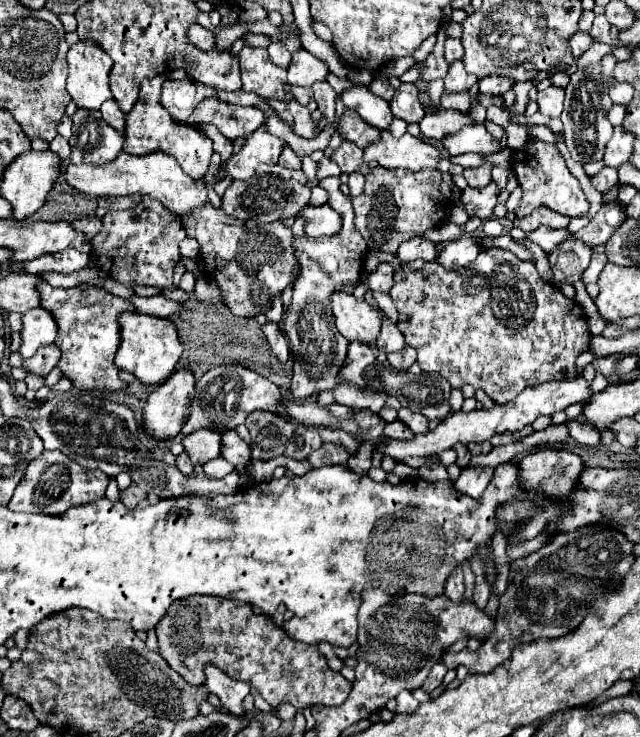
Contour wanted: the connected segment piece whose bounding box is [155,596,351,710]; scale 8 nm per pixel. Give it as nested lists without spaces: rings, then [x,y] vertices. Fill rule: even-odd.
[[[189,596],[169,606],[165,616],[157,622],[155,632],[159,642],[159,654],[181,678],[185,678],[185,682],[193,686],[201,686],[205,682],[203,668],[207,664],[213,664],[227,676],[235,676],[237,680],[249,682],[271,706],[279,706],[283,702],[289,702],[299,710],[305,710],[307,706],[315,704],[341,706],[351,692],[351,684],[339,672],[333,672],[327,666],[327,660],[317,646],[295,642],[287,632],[275,626],[269,616],[257,616],[245,602],[225,600],[217,596]]]

